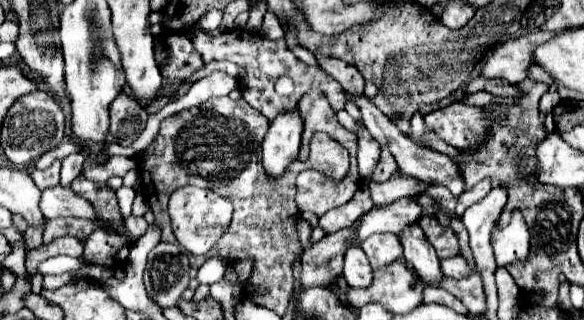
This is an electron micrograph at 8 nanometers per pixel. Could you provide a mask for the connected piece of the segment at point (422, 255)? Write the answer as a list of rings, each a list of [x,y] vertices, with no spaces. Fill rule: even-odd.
[[[415,224],[409,226],[399,238],[405,250],[405,260],[415,268],[425,284],[437,286],[445,276],[441,272],[435,248],[427,242],[427,238],[423,238],[423,230]]]

